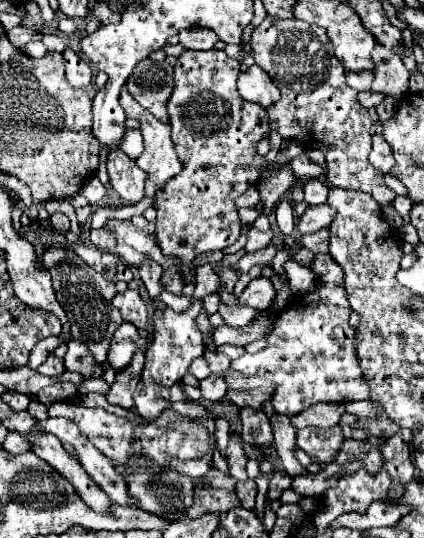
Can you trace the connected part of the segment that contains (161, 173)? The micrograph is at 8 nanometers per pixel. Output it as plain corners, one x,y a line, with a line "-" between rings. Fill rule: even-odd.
127,89
121,91
119,95
119,103
121,107
125,109
125,115
131,117
131,119
137,119
141,123
139,131
143,135
143,143
145,143
145,151
135,159
137,167
141,167
145,173
147,173
147,181
145,181
145,197
153,197
155,191
159,187
163,187
165,181
169,181
173,175
177,175
181,171
181,163
179,163
179,157
175,155
175,147
173,147
173,141
171,141
171,127
169,123
163,123
159,119
155,119
151,113
143,111
143,107
139,107
139,103
129,95

